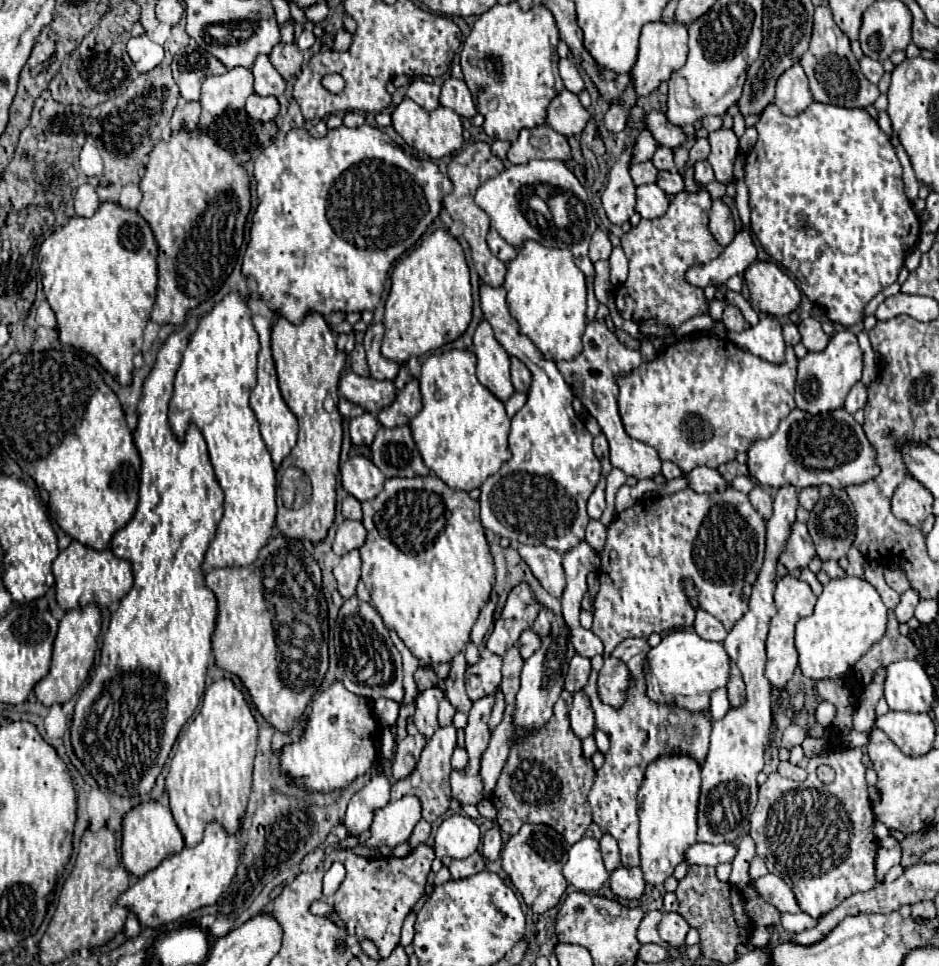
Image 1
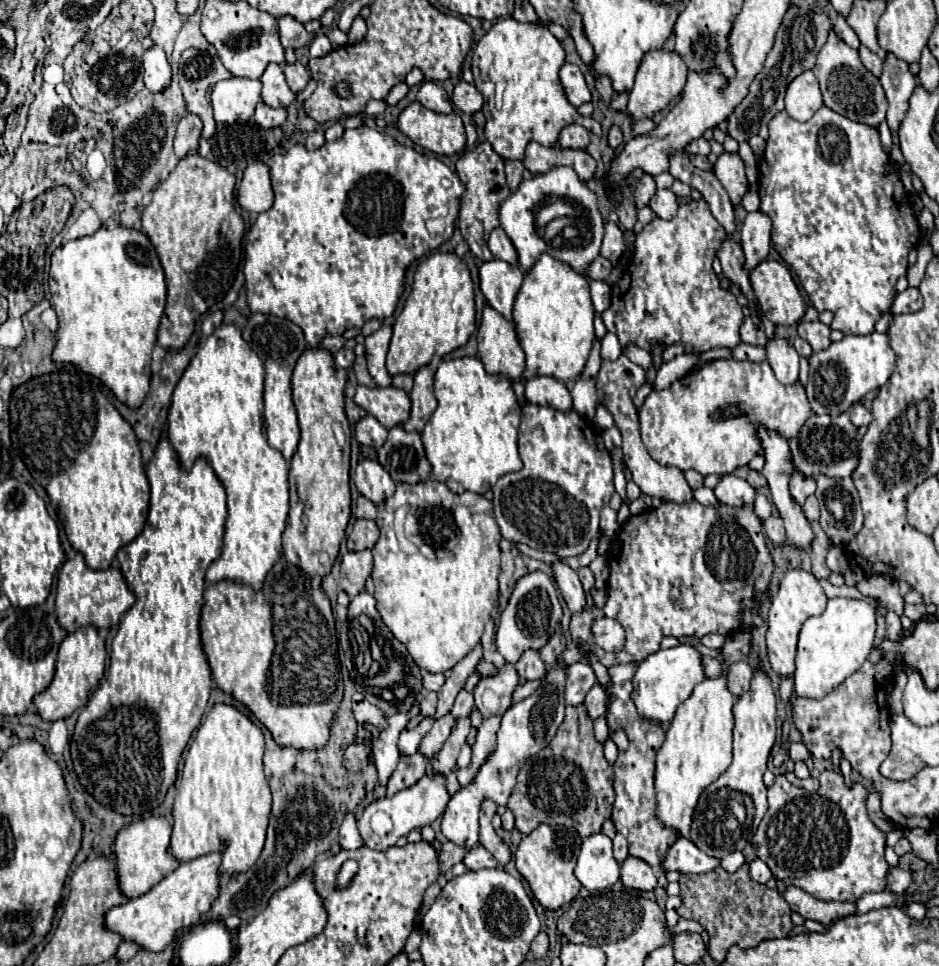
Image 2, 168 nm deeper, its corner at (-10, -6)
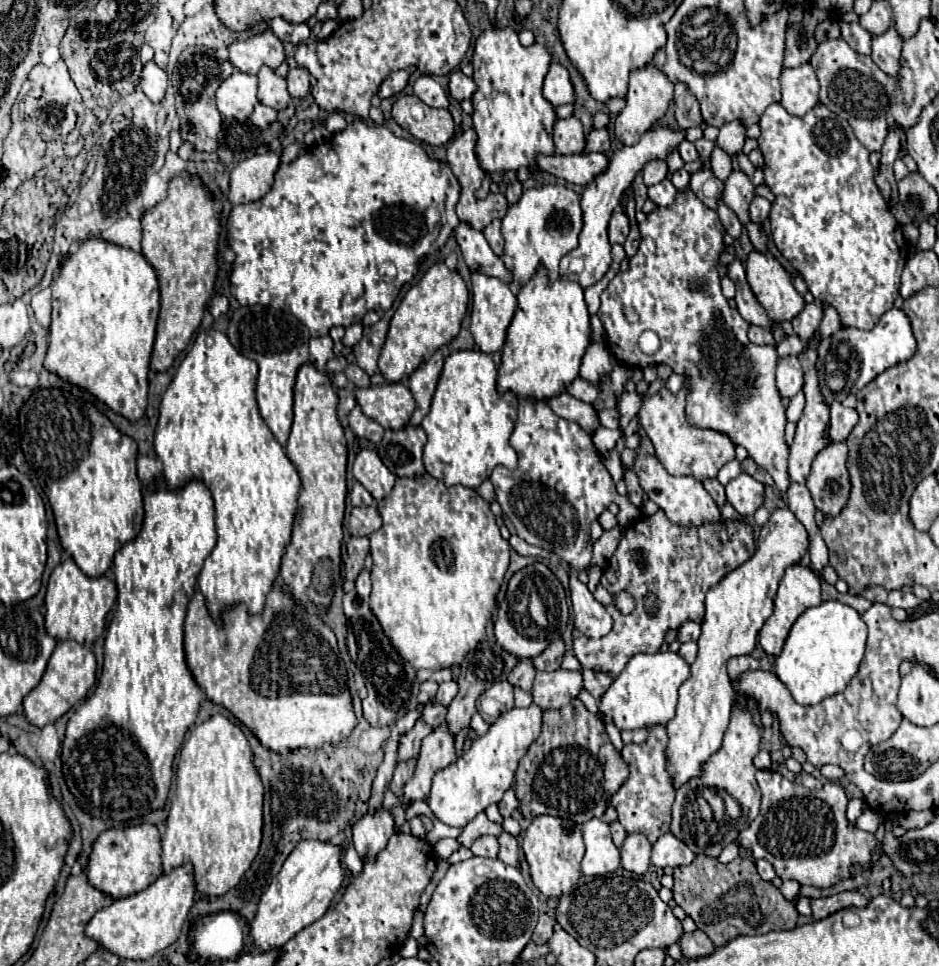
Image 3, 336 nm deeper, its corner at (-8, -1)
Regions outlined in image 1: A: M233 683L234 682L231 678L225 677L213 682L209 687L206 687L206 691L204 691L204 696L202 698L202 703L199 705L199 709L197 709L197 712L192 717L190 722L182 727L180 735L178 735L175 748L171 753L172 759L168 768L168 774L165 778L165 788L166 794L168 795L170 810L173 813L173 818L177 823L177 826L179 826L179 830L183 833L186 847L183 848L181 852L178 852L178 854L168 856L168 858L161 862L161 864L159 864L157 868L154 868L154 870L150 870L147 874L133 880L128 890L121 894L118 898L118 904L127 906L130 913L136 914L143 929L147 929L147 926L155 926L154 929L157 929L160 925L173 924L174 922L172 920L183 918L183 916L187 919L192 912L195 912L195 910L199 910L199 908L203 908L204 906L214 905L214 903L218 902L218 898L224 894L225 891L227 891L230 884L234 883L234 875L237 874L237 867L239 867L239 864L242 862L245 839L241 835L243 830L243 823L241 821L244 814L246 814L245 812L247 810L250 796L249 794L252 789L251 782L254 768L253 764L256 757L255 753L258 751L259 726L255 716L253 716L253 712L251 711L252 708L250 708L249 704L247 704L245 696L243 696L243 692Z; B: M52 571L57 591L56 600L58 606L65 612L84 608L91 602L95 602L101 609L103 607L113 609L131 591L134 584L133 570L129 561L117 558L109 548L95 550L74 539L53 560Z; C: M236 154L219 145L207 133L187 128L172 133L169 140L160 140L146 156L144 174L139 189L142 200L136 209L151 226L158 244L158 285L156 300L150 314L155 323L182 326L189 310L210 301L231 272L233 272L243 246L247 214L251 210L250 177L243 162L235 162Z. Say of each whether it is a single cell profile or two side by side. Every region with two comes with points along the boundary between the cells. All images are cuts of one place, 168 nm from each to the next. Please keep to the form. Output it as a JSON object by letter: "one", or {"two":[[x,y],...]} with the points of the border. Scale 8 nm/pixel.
{"A":{"two":[[240,821],[231,832],[218,821],[212,821],[203,830],[200,840],[186,847]]},"B":"one","C":"one"}

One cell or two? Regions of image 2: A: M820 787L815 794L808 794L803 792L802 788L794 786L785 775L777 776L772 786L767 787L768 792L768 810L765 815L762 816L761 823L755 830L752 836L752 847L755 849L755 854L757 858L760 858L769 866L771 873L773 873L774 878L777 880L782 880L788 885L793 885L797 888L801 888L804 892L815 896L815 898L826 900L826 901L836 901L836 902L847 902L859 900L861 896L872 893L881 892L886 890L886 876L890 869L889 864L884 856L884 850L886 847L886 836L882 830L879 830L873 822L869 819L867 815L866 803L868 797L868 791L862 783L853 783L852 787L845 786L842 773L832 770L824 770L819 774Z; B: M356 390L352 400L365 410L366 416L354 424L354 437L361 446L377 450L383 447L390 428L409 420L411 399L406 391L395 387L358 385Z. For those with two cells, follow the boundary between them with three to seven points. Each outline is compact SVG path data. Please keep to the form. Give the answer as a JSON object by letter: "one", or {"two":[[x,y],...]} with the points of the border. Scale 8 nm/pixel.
{"A":"one","B":{"two":[[366,415],[372,415],[387,431]]}}

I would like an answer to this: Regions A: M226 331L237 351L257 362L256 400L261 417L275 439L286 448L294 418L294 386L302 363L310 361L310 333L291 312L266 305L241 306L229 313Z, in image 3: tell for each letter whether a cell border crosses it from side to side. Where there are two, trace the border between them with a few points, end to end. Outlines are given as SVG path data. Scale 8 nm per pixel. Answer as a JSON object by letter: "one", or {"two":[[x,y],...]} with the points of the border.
{"A":"one"}

